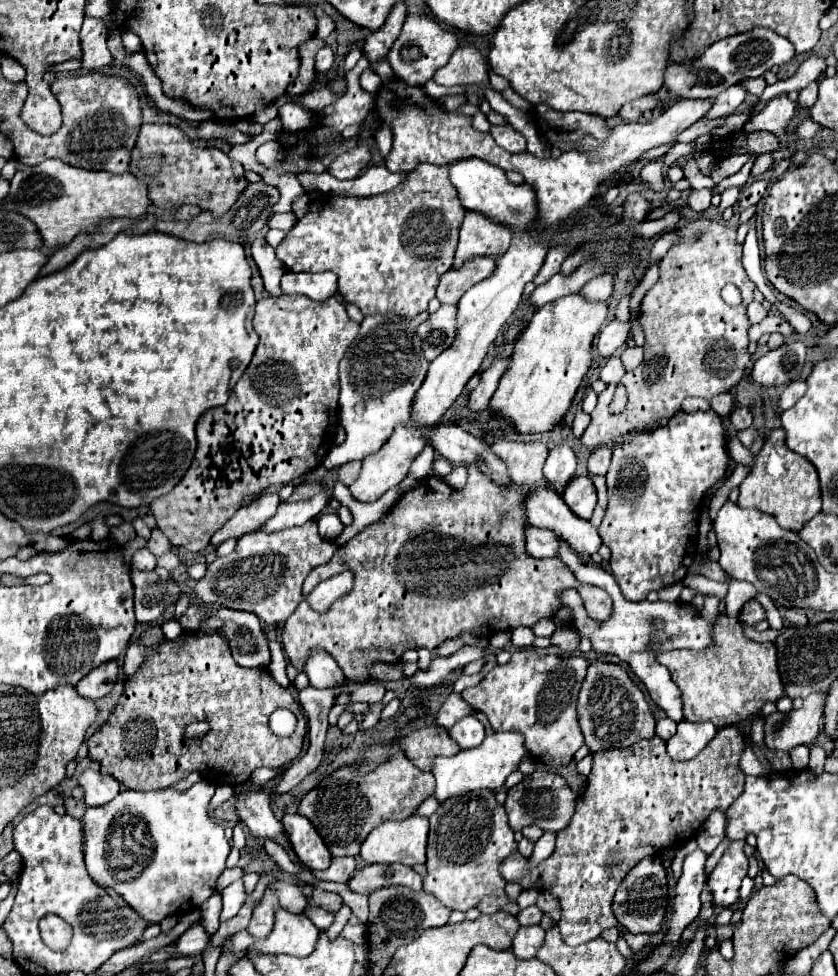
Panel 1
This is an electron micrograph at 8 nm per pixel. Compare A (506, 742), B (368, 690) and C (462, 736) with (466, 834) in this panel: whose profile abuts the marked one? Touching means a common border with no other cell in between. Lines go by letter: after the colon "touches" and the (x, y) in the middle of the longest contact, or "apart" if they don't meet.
A: touches (466, 792)
B: apart
C: apart

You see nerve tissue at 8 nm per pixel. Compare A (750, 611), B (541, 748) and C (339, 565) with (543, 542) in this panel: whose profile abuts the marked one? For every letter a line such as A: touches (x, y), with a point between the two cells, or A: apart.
A: apart
B: apart
C: touches (527, 550)

